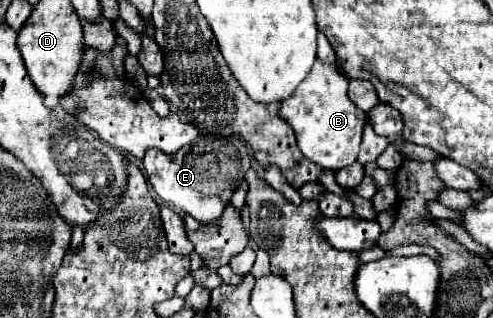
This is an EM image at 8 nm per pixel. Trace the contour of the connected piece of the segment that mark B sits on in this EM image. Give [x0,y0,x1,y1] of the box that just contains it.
[280,60,366,170]

